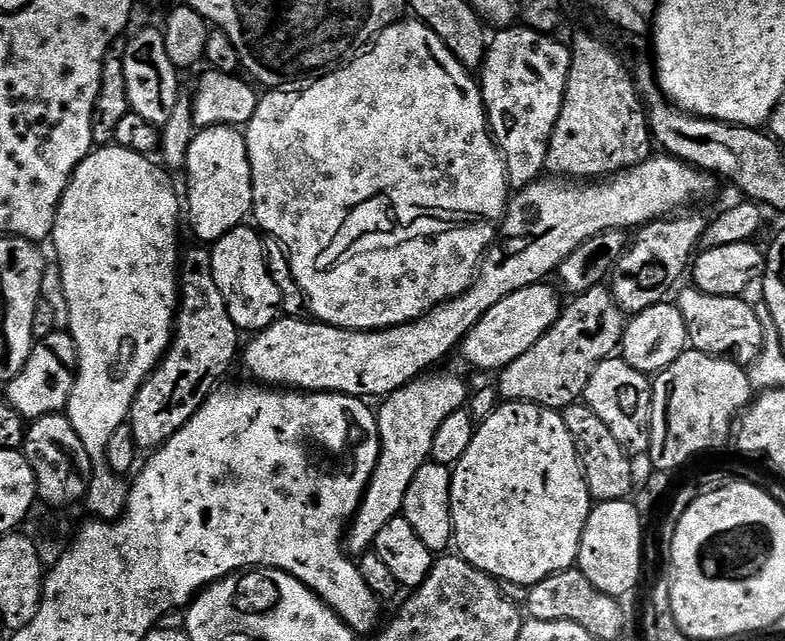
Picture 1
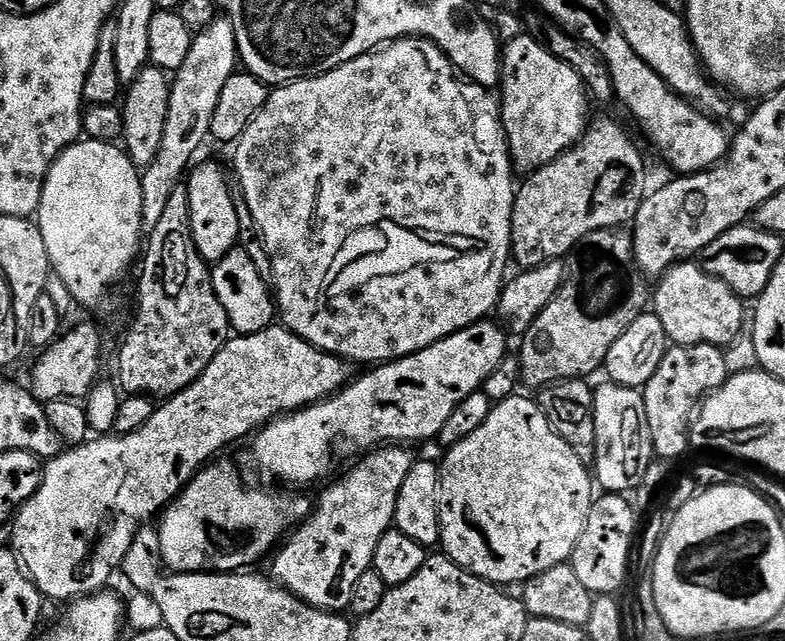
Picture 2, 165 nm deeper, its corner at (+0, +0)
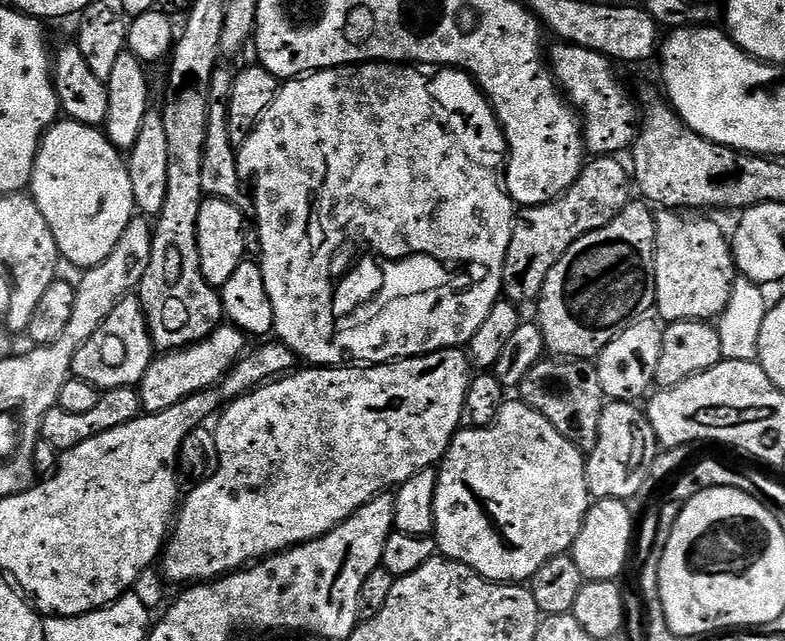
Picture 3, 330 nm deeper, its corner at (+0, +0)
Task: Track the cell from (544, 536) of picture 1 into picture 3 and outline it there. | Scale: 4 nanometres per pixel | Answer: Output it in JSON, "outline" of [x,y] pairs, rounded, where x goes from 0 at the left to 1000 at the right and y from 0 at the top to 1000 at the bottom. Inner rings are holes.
{"outline":[[[648,622],[637,637],[634,652],[624,665],[618,668],[591,668],[582,672],[581,682],[576,686],[576,694],[571,699],[571,707],[558,725],[558,741],[555,746],[555,777],[553,793],[555,802],[555,828],[553,841],[562,869],[581,874],[586,880],[592,880],[599,889],[604,889],[611,899],[633,911],[650,911],[654,908],[673,908],[678,899],[701,871],[717,867],[727,856],[729,849],[736,839],[736,833],[744,819],[744,810],[752,791],[752,769],[749,764],[749,732],[746,729],[745,707],[732,699],[690,646],[685,646],[661,622]]]}

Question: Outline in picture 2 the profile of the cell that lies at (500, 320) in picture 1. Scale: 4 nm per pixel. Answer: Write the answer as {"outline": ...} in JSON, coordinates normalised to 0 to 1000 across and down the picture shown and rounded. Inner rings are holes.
{"outline":[[[618,496],[600,505],[597,512],[583,515],[543,540],[535,549],[513,555],[510,562],[485,566],[465,579],[469,580],[465,587],[455,585],[418,622],[343,655],[320,682],[321,718],[339,741],[358,749],[362,754],[358,757],[397,755],[401,749],[419,747],[417,743],[423,736],[423,699],[428,705],[439,699],[443,705],[459,704],[459,708],[464,708],[485,696],[503,694],[506,690],[554,688],[563,665],[568,665],[578,633],[583,633],[589,621],[599,621],[599,615],[613,610],[619,590],[624,590],[624,583],[634,577],[642,557],[648,554],[647,529],[648,520],[631,498]]]}

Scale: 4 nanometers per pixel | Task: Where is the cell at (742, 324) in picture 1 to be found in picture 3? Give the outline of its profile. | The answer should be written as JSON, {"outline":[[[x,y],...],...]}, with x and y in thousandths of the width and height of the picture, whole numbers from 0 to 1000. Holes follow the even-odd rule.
{"outline":[[[841,328],[836,340],[836,401],[833,402],[833,434],[836,435],[834,485],[841,485],[839,498],[911,501],[925,484],[935,440],[940,434],[938,410],[932,407],[932,384],[925,362],[907,343],[880,343],[871,328]]]}

